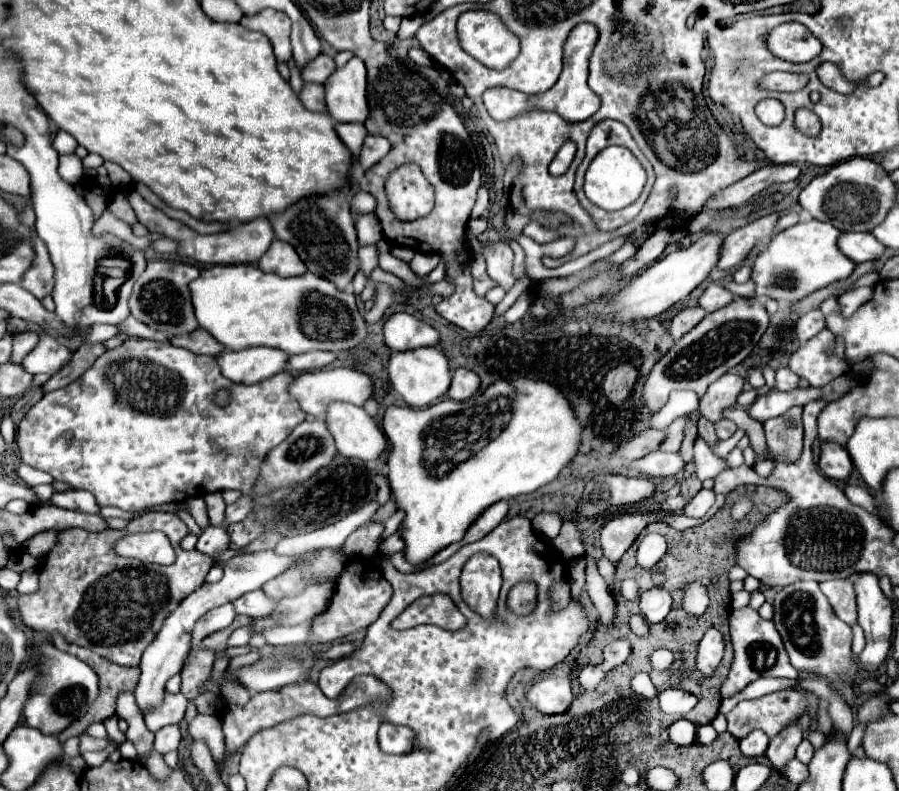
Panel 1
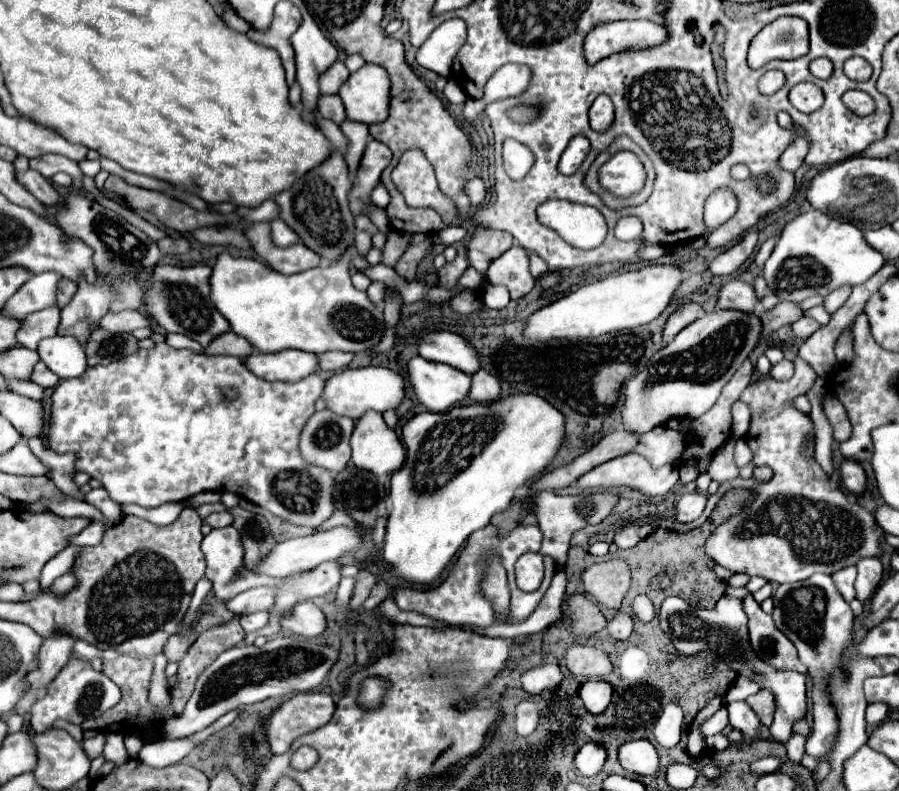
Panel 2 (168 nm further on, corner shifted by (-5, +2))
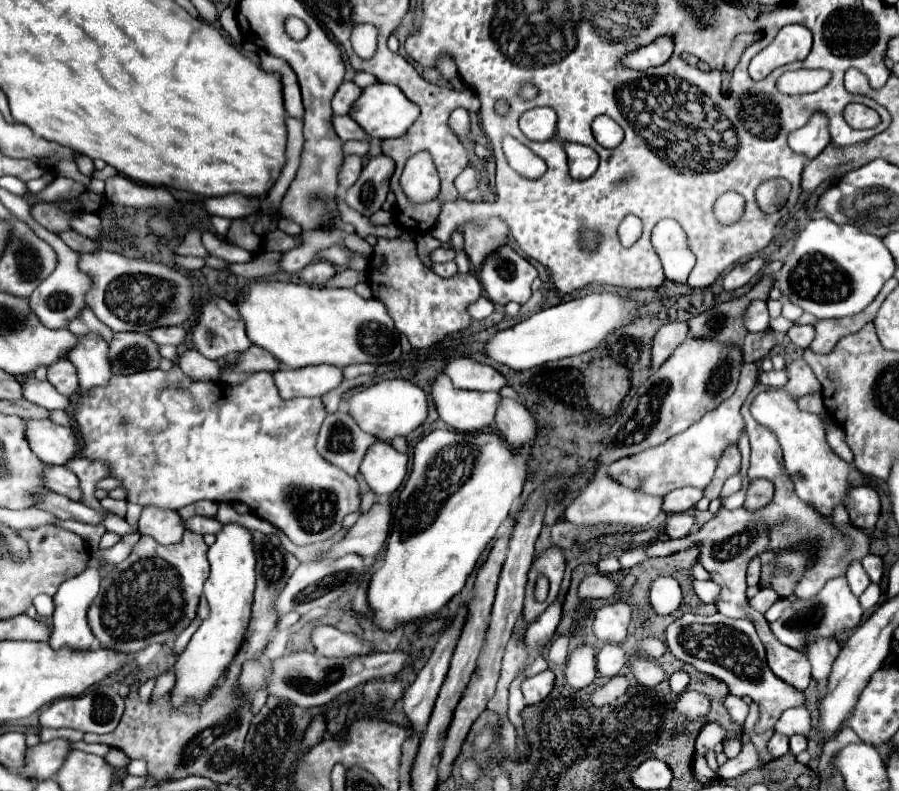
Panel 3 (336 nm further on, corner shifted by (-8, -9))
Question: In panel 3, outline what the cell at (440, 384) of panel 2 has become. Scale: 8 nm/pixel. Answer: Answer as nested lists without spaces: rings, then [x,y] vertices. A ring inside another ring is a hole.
[[[441,374],[431,388],[433,402],[441,420],[457,432],[483,432],[495,422],[501,396],[497,392],[457,390],[451,380]]]

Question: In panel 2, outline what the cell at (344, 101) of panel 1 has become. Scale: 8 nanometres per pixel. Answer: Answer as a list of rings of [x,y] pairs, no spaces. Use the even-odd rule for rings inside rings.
[[[364,63],[340,87],[346,115],[360,123],[380,123],[388,117],[388,75],[380,65]]]

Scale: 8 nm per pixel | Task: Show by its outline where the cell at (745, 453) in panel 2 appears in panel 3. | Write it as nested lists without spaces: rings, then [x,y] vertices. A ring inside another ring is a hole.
[[[739,474],[731,476],[731,478],[725,482],[725,486],[723,486],[723,490],[721,490],[721,498],[725,500],[725,498],[729,498],[731,494],[735,494],[737,490],[741,490],[741,476],[739,476]]]

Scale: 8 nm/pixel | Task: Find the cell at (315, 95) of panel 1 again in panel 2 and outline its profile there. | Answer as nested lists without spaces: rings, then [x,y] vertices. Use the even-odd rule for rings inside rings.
[[[320,95],[318,97],[318,111],[322,117],[332,119],[338,125],[346,119],[344,105],[342,105],[342,99],[338,95]]]

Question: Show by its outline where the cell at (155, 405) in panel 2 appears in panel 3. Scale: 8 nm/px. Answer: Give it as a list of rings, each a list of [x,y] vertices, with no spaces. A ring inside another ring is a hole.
[[[173,366],[173,370],[169,370],[169,372],[147,370],[147,372],[131,374],[131,376],[113,376],[111,382],[105,388],[91,388],[91,396],[83,396],[79,400],[79,406],[77,406],[77,412],[75,412],[75,420],[79,424],[79,432],[81,432],[81,440],[83,440],[81,456],[91,458],[91,460],[109,462],[109,466],[113,468],[113,476],[121,478],[123,488],[127,488],[127,492],[129,492],[127,502],[135,502],[135,504],[141,504],[141,506],[153,504],[153,506],[169,508],[169,510],[177,510],[177,508],[183,508],[183,506],[199,502],[199,500],[213,500],[213,502],[227,502],[227,504],[241,502],[241,504],[247,504],[259,518],[271,522],[275,528],[285,532],[285,536],[293,544],[299,544],[299,546],[329,540],[331,536],[335,536],[343,528],[343,518],[359,508],[359,484],[357,484],[357,480],[351,478],[347,472],[339,470],[337,466],[329,464],[315,450],[317,434],[319,434],[319,428],[321,428],[325,416],[327,416],[327,410],[325,410],[321,398],[283,400],[277,392],[277,386],[273,382],[271,372],[257,372],[257,374],[249,376],[245,382],[241,382],[237,386],[229,386],[229,384],[223,384],[223,382],[191,380],[181,372],[179,366]]]

